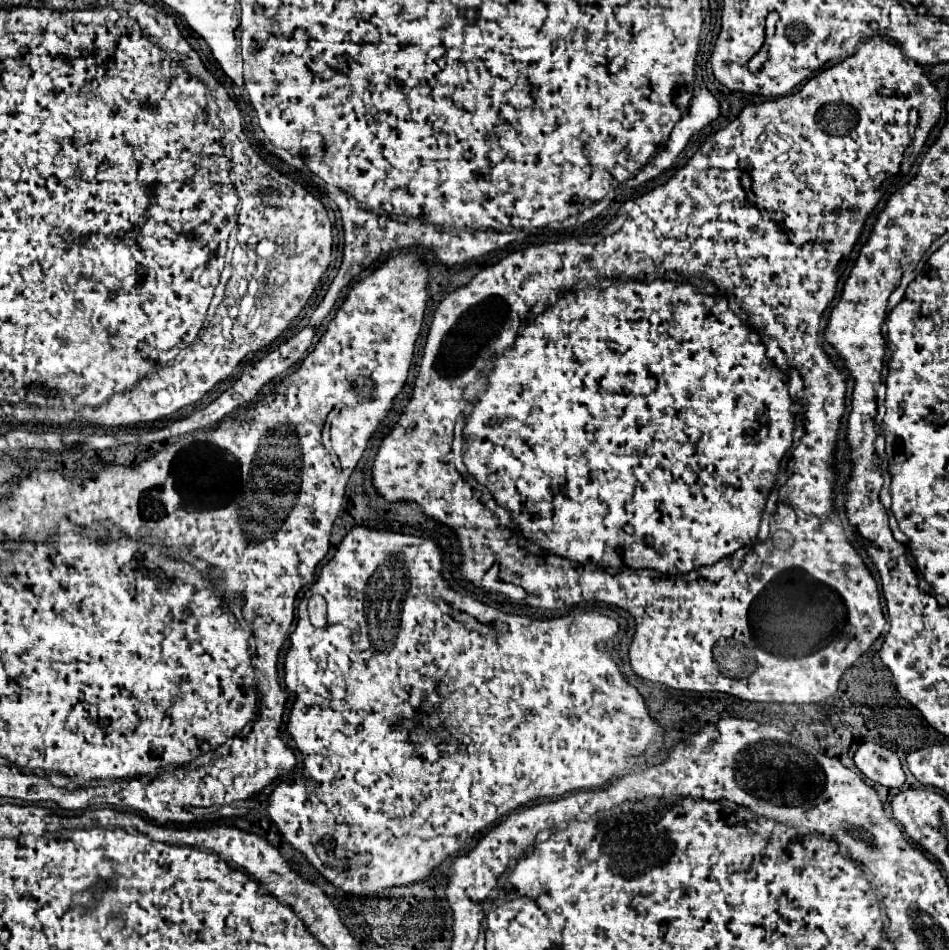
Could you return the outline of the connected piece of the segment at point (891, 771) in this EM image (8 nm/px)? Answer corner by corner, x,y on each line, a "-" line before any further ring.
865,742
857,748
855,766
873,782
883,784
887,788
901,788
905,782
905,774
899,762
899,756
893,750
887,750
879,744

